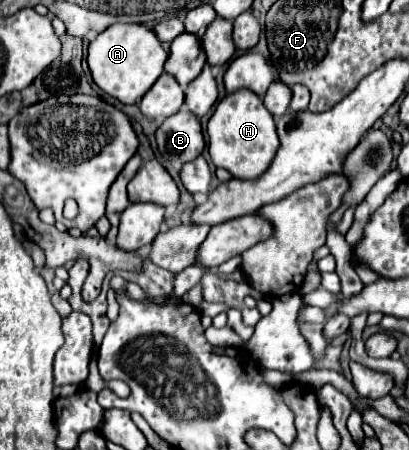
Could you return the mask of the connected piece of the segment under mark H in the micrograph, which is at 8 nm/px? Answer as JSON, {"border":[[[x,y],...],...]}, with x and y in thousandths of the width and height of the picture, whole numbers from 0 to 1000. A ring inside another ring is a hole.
{"border":[[[584,198],[535,224],[506,273],[506,300],[521,367],[555,376],[579,398],[628,398],[643,389],[682,327],[667,256],[648,242],[638,216],[609,198]]]}

